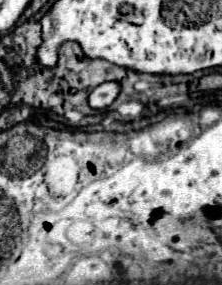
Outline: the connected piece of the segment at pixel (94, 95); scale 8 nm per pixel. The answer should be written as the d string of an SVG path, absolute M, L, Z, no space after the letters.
M117 81L101 83L99 87L95 87L95 89L91 91L91 95L89 95L89 105L91 105L93 109L105 109L105 107L109 107L109 105L117 99L119 91L121 91L121 85L119 85Z

